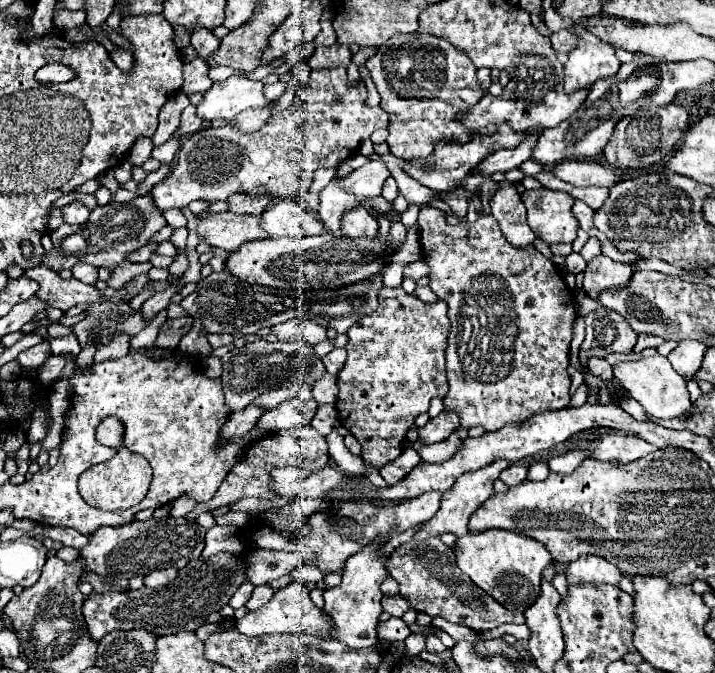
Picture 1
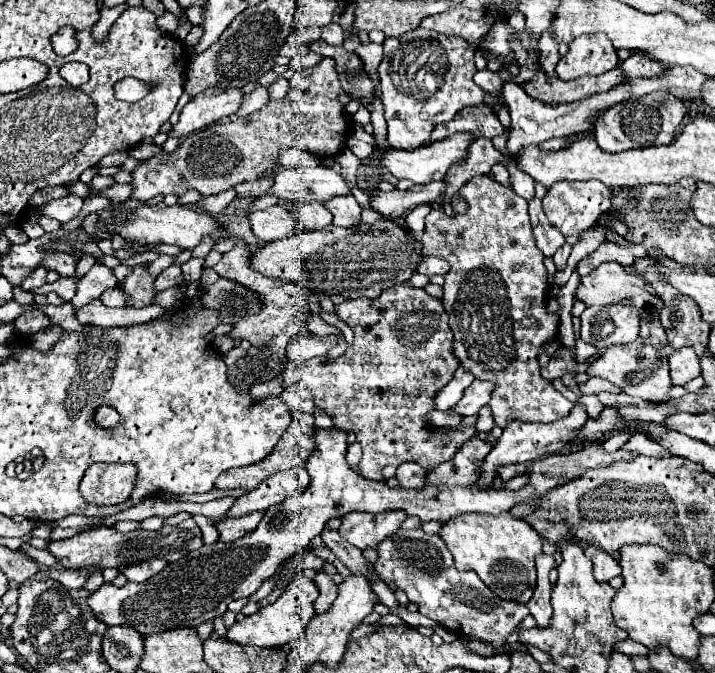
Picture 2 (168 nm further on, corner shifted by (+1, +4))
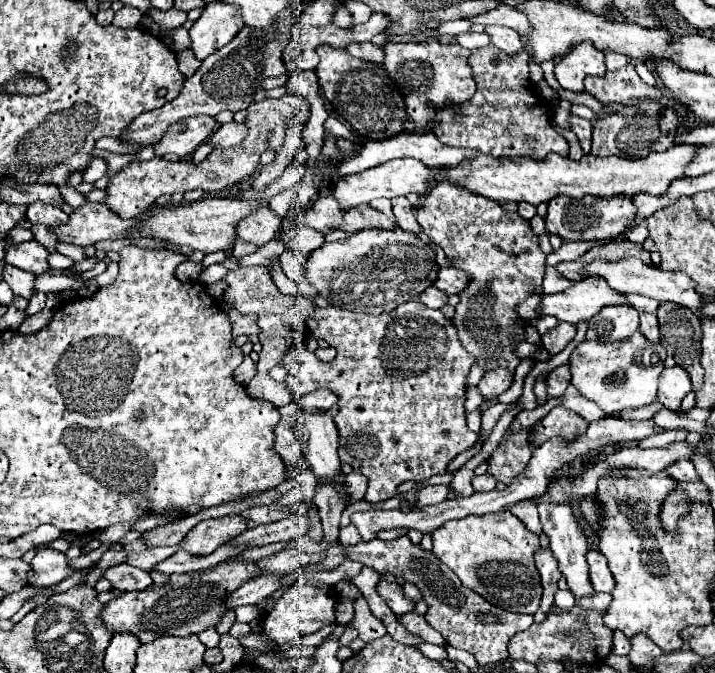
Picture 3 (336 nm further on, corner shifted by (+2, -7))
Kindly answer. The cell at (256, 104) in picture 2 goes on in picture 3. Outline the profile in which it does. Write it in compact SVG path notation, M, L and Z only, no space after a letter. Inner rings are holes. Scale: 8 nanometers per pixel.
M229 121L229 123L223 123L223 125L213 133L213 137L211 137L209 141L211 141L215 147L231 147L231 145L237 145L245 135L247 135L247 125L245 125L245 123Z

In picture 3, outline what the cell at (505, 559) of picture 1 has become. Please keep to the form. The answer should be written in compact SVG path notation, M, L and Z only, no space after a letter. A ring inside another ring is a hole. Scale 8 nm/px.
M511 511L447 521L433 531L433 553L441 563L453 569L465 587L471 587L489 603L513 613L533 615L539 609L541 579L533 563L537 549L539 537Z

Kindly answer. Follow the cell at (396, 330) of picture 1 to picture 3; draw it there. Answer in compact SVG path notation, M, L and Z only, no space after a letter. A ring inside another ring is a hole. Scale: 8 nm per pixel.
M421 301L401 303L395 311L381 313L381 315L363 315L363 313L353 313L353 311L347 311L347 309L339 309L339 307L327 307L327 309L315 309L309 315L309 319L307 319L307 327L309 327L309 331L311 331L313 337L325 339L331 347L335 347L337 349L337 357L333 361L329 361L329 363L323 363L313 353L307 353L307 349L289 349L289 353L283 357L283 365L289 369L287 379L285 379L285 385L289 387L289 391L293 395L303 395L303 391L329 389L329 391L333 391L339 397L339 401L337 401L339 413L335 415L335 425L337 425L339 435L341 435L339 457L341 457L343 463L351 465L355 471L361 471L367 477L369 487L367 487L365 499L369 503L379 503L379 501L385 501L389 497L395 497L397 495L397 485L403 483L403 481L425 481L425 479L429 479L433 475L445 473L447 467L449 467L449 463L459 453L467 451L469 447L473 447L477 443L479 435L467 429L467 425L465 425L465 409L463 409L467 373L469 373L471 365L475 363L475 359L473 359L473 355L467 355L467 351L463 351L463 345L459 343L459 337L457 337L455 327L451 327L451 321L439 309L429 309Z

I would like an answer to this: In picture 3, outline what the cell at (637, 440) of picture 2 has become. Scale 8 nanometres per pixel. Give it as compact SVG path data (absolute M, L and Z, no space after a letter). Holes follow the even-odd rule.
M677 461L677 463L671 463L665 471L671 473L671 477L675 481L691 481L691 479L699 479L699 475L695 473L695 467L691 461Z

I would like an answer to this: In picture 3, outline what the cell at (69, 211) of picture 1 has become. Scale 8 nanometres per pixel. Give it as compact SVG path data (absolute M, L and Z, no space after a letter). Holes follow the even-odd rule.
M35 201L27 207L27 219L35 225L47 225L47 227L55 227L55 225L65 225L69 221L69 215L53 205Z

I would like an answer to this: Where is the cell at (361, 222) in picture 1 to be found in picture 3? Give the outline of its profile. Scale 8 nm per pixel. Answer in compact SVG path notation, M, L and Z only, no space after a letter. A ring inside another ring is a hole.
M323 197L313 203L313 207L301 211L301 215L295 219L299 225L319 229L323 233L335 231L343 221L345 211L339 207L339 203L333 197Z

